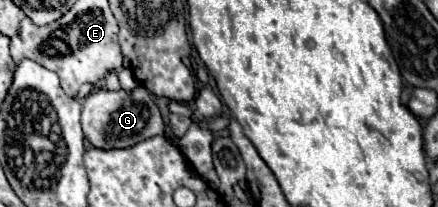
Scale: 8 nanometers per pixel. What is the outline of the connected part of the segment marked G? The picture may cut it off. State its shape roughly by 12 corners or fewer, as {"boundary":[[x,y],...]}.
{"boundary":[[98,89],[82,103],[90,145],[132,147],[162,135],[154,95]]}

